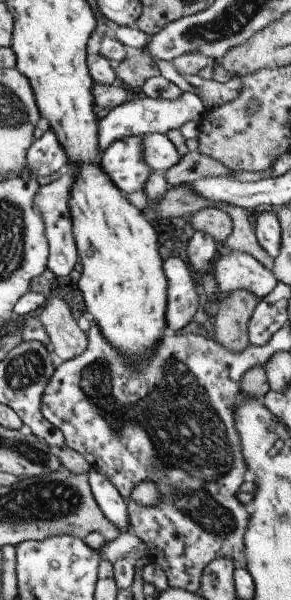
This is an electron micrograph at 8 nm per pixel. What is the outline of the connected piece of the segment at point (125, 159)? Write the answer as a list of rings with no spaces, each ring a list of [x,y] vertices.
[[[142,135],[115,140],[100,158],[101,170],[126,194],[144,191],[152,174],[143,157],[142,143]]]

